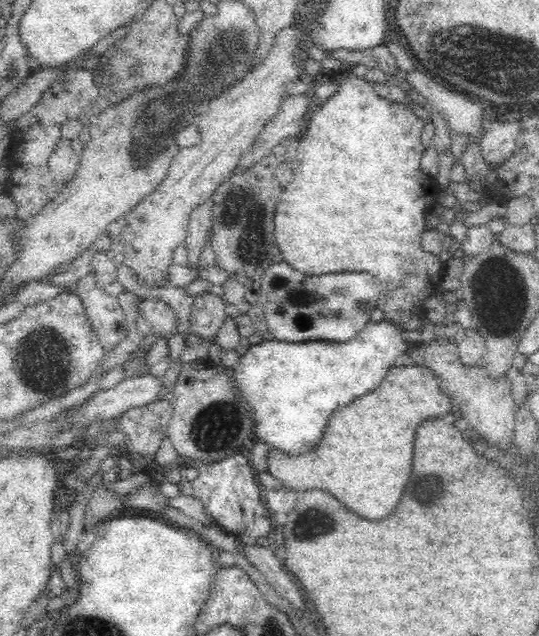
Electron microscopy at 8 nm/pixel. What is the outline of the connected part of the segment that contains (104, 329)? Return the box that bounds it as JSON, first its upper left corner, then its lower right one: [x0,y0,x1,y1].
[75,273,129,355]

